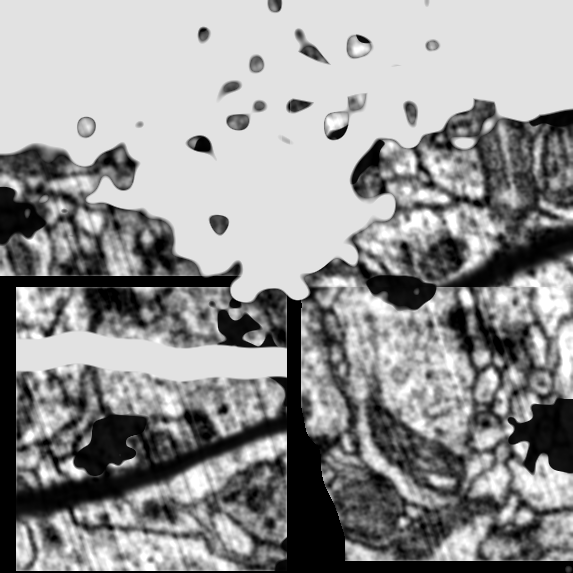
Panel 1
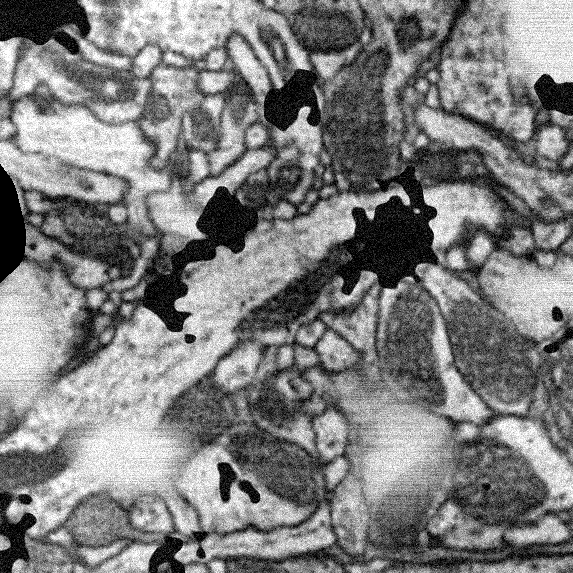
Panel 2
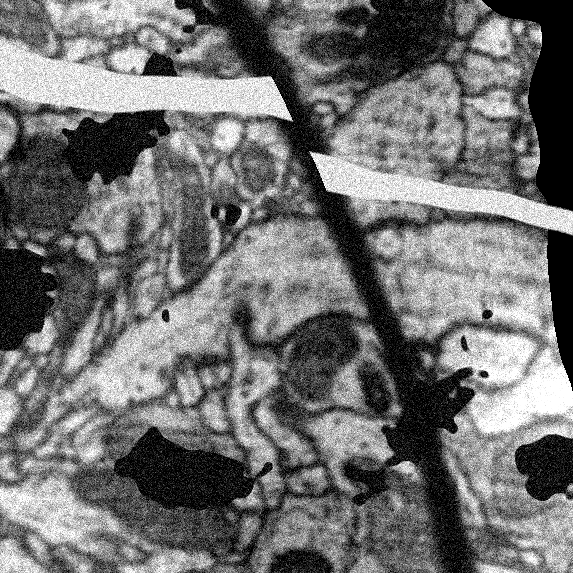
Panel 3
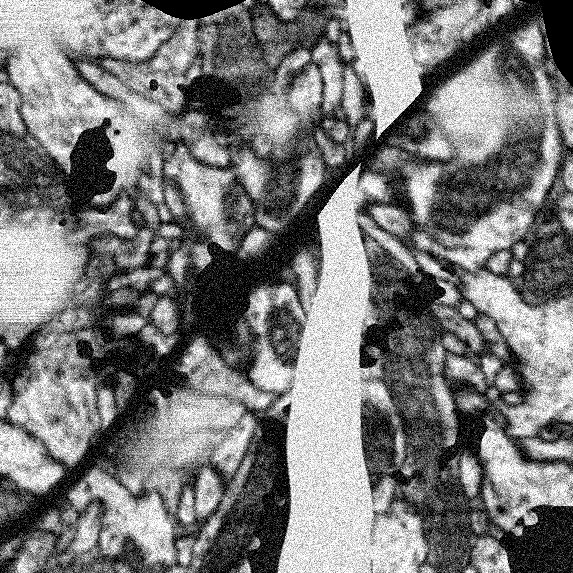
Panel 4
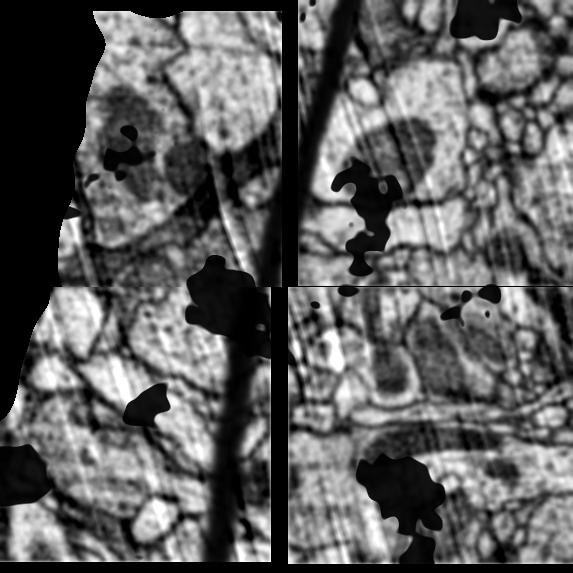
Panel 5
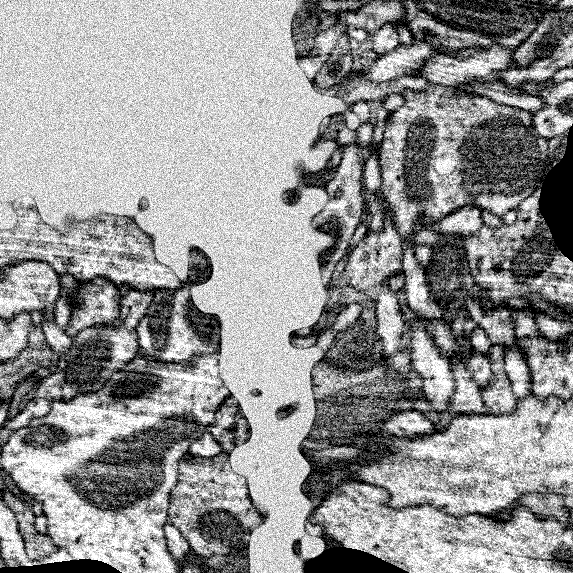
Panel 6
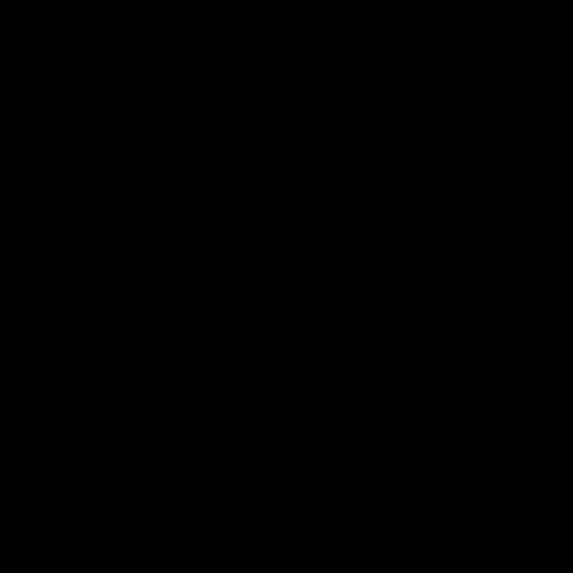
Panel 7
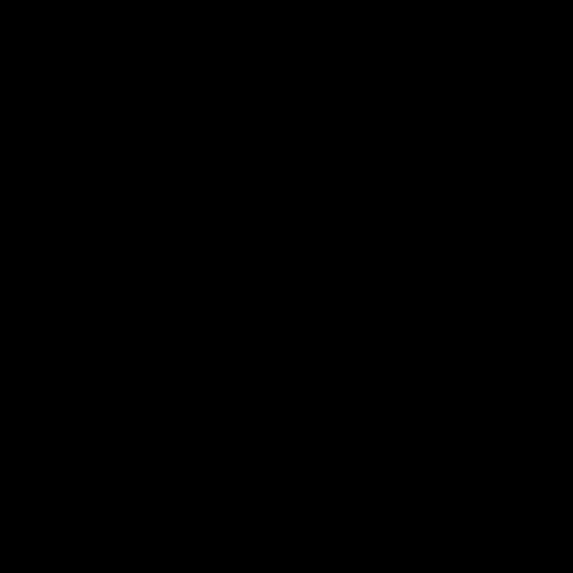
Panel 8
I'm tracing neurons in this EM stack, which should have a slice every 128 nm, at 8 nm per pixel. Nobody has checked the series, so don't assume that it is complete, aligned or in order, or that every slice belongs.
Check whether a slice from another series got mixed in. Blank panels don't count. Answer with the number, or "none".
none

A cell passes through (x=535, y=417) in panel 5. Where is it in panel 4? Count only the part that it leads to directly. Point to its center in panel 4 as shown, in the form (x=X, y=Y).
(x=509, y=380)

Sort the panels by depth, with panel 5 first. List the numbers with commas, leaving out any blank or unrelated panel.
5, 1, 4, 2, 3, 6

